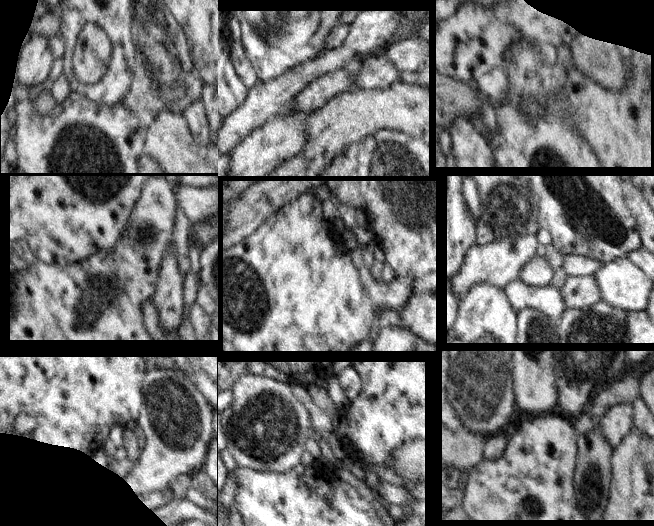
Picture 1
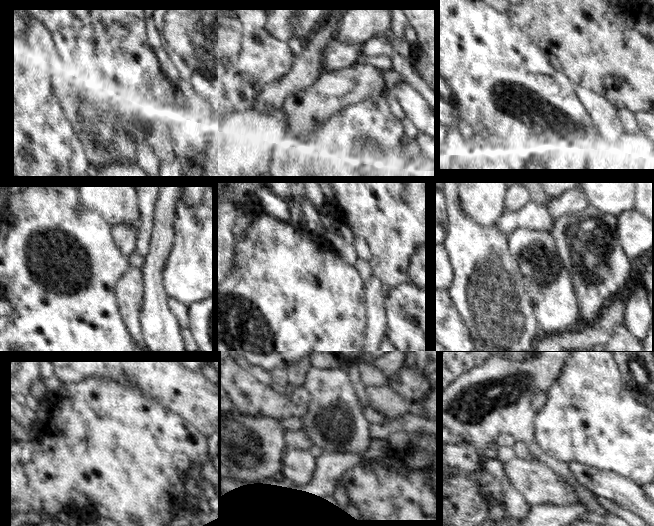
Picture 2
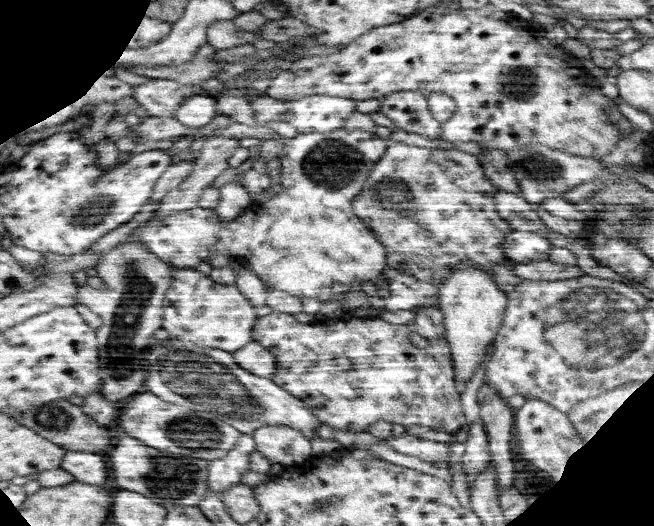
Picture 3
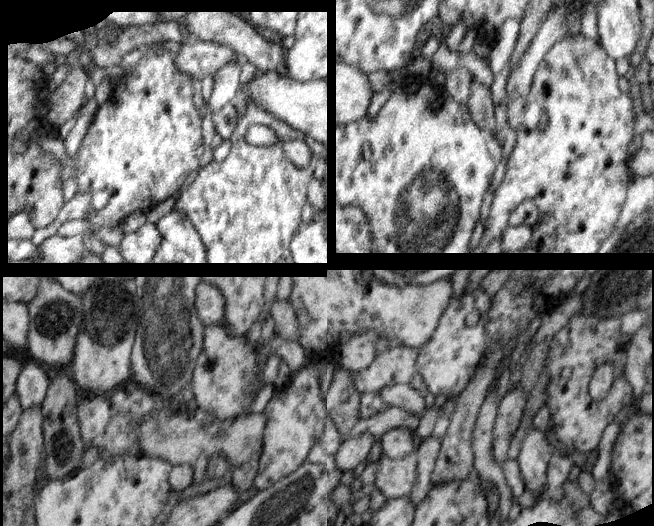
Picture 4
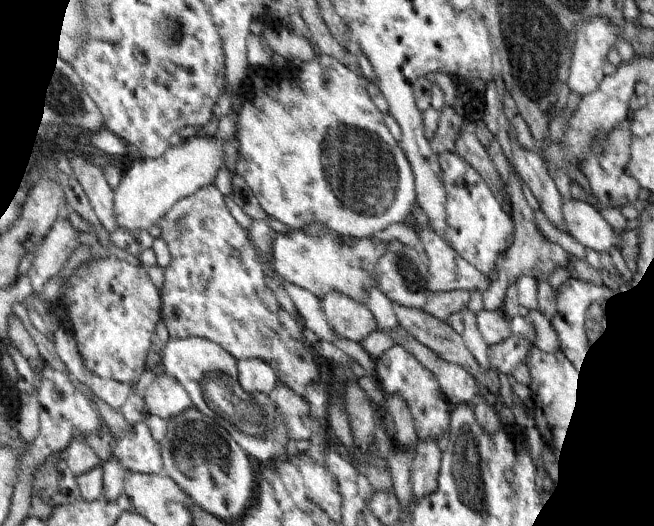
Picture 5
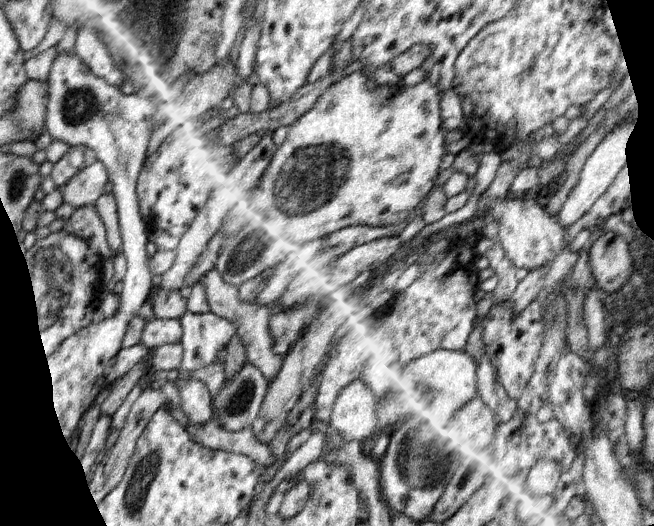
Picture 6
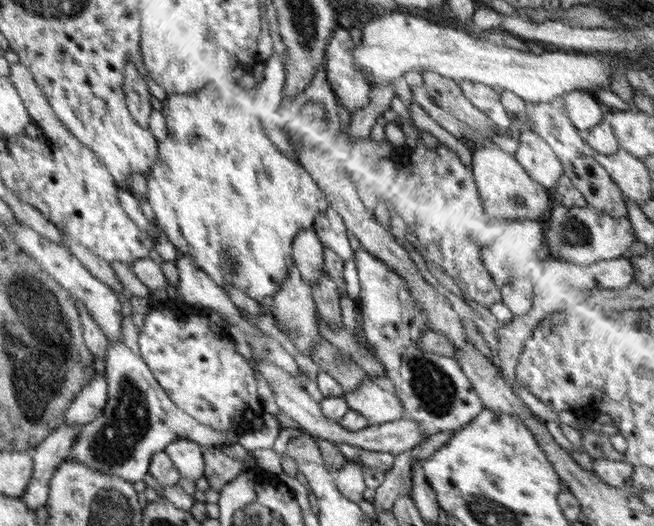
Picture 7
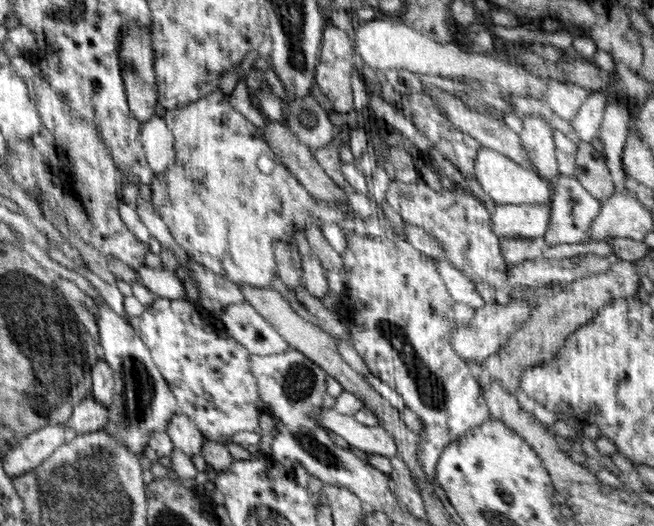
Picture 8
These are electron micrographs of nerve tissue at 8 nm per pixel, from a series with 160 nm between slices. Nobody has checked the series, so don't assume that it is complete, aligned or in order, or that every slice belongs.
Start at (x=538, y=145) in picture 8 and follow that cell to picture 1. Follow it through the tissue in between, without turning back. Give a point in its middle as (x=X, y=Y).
(x=496, y=264)

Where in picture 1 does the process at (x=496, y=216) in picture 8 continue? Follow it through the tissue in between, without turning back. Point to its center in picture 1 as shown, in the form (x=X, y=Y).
(x=425, y=316)

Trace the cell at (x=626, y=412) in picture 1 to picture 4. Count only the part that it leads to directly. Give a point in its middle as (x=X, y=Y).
(x=32, y=384)

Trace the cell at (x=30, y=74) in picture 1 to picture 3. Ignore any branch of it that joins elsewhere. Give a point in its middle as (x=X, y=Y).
(x=642, y=88)

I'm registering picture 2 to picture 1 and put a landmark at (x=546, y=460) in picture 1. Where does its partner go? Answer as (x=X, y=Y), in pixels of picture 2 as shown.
(x=592, y=382)

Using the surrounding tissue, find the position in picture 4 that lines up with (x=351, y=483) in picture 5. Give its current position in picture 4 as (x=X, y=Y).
(x=182, y=441)

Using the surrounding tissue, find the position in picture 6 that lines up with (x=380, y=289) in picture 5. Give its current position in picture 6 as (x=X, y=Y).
(x=265, y=275)

